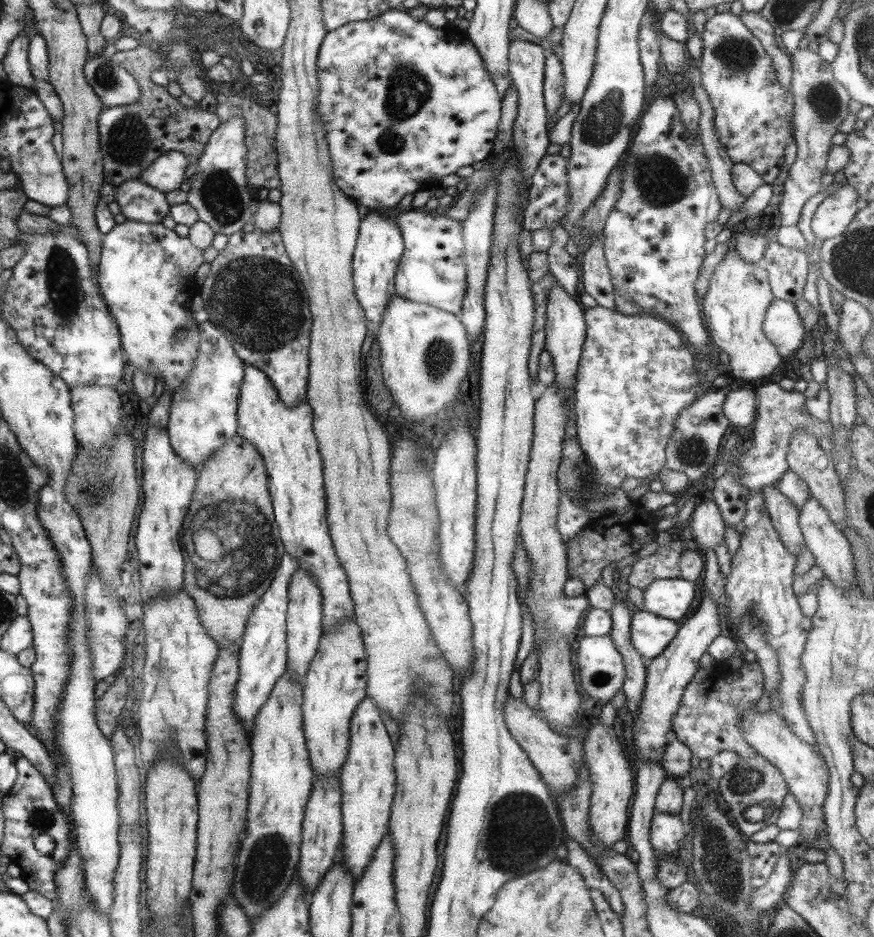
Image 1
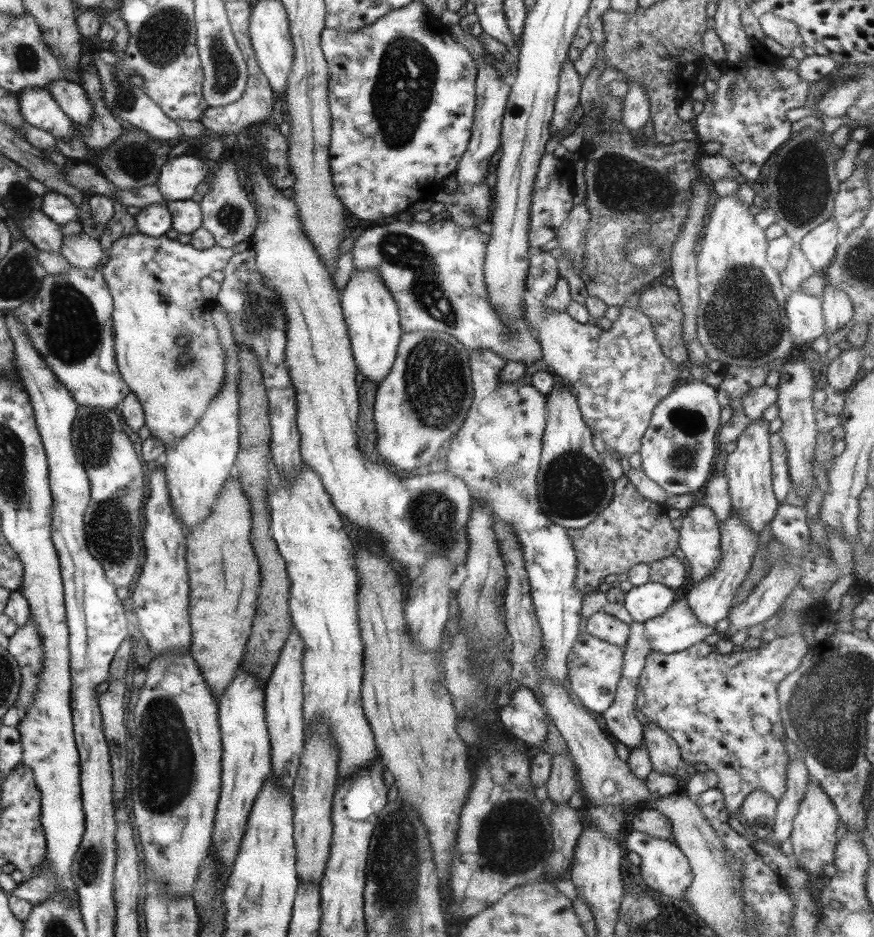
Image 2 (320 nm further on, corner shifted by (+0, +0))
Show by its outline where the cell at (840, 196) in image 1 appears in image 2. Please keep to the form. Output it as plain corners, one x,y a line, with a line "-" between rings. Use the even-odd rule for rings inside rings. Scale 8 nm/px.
830,218
804,234
798,245
814,272
824,274
833,260
840,239
835,223

